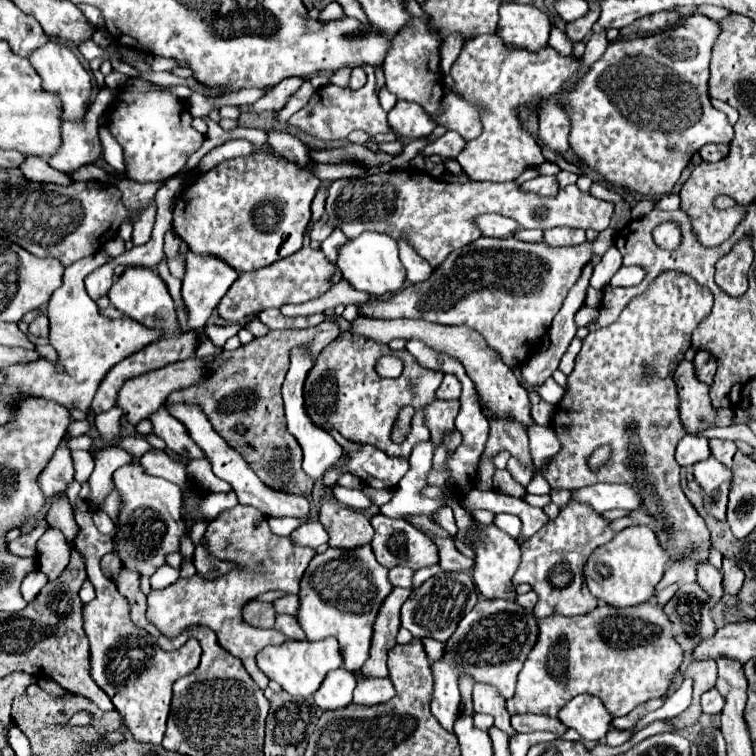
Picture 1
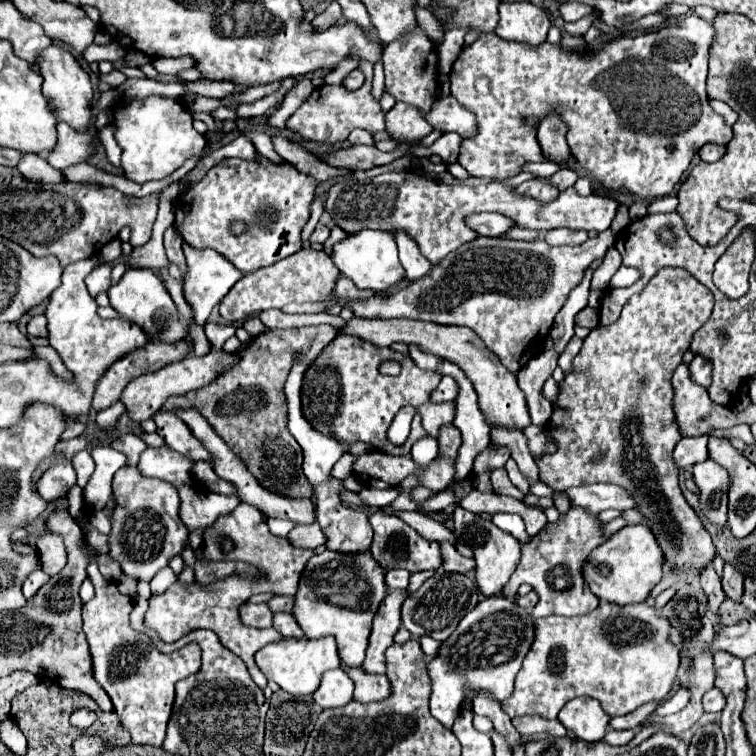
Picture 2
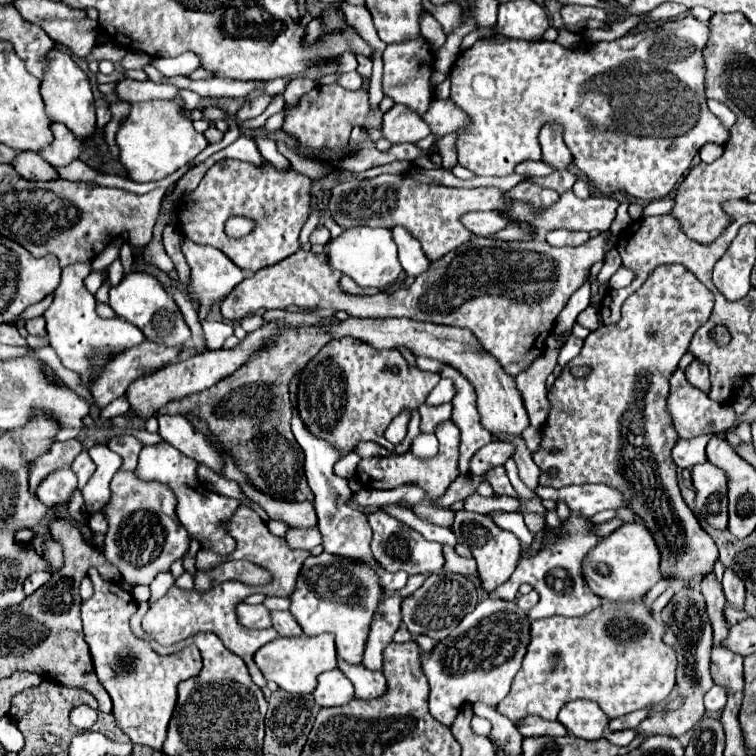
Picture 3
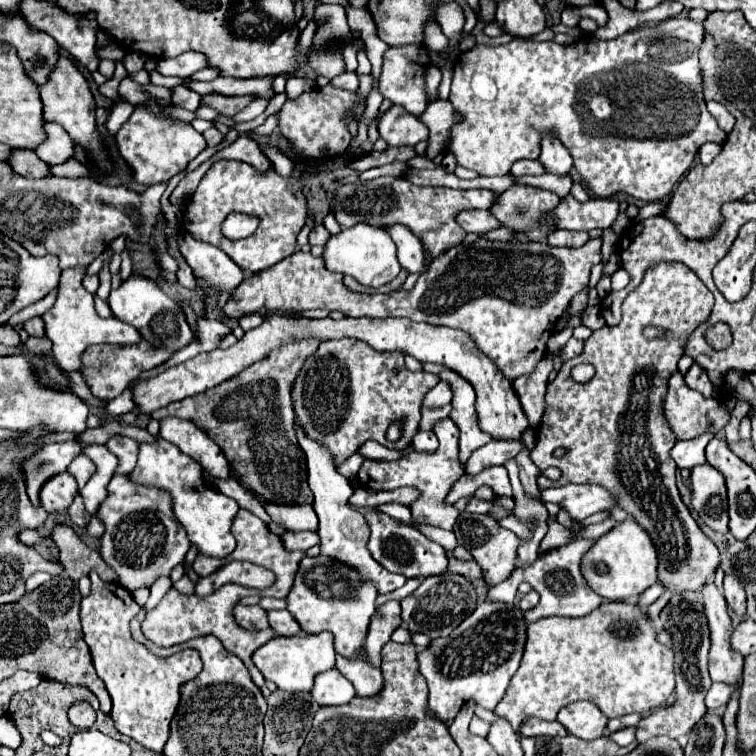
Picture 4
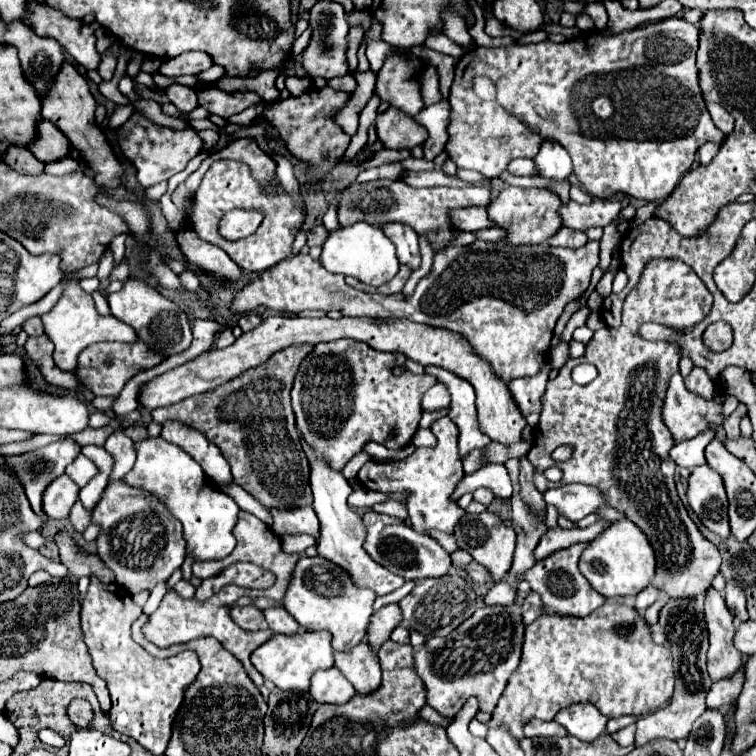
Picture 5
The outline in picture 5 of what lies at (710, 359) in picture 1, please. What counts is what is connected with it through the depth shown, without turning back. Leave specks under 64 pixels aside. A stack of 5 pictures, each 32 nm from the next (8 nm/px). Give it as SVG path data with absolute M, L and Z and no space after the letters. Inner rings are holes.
M692 368L692 372L688 374L688 378L684 380L686 382L686 388L704 396L706 400L712 400L714 398L714 382L710 380L710 376L702 370L702 368Z

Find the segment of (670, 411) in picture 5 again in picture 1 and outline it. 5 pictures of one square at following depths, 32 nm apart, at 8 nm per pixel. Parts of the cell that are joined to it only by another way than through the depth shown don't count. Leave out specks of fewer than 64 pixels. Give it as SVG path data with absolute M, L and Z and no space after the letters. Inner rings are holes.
M682 360L676 368L676 386L680 396L680 418L688 434L698 434L700 430L712 426L732 426L736 422L734 412L716 412L712 408L708 390L710 386L700 382L690 360Z

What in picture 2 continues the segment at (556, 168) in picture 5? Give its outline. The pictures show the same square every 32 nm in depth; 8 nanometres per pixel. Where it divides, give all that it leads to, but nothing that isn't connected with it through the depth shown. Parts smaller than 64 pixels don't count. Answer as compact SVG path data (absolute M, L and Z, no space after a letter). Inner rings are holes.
M550 112L548 116L544 116L544 120L540 120L538 142L542 146L546 160L556 164L568 160L570 148L566 144L566 132L568 126L564 124L564 120L560 120L560 116L556 116L556 112Z

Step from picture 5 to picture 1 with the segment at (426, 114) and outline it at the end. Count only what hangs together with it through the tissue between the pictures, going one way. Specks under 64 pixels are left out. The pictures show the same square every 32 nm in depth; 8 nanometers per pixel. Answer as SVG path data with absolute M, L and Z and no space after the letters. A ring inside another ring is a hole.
M452 91L447 93L442 100L442 112L440 116L432 116L440 126L446 126L448 130L456 130L462 138L472 140L480 136L482 132L482 120L470 102L466 102Z

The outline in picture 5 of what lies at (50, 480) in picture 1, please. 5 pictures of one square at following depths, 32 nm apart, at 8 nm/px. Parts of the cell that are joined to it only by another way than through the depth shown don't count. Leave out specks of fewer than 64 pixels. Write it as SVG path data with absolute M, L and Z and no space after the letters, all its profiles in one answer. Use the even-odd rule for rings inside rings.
M66 474L48 484L42 494L42 508L50 518L66 518L78 498L78 486Z

